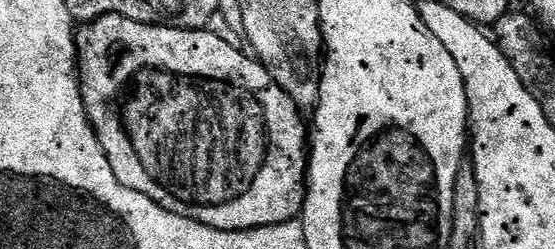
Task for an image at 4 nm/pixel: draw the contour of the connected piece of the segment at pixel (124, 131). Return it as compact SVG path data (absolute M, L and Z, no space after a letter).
M102 16L99 20L91 20L85 26L79 27L76 32L76 63L78 66L78 78L82 86L82 101L86 107L86 117L90 119L90 125L93 126L95 134L98 136L100 146L104 150L104 154L108 158L108 162L112 166L112 174L116 174L116 178L124 186L128 186L132 190L136 190L140 194L144 194L148 198L152 198L152 202L156 202L164 210L168 210L172 214L180 214L189 220L200 222L209 228L216 230L224 230L225 232L246 232L250 228L267 228L273 224L283 224L289 220L296 220L301 217L302 207L306 201L306 185L308 183L308 124L302 121L303 113L294 105L292 98L288 98L288 94L284 94L284 90L273 80L270 72L265 68L253 55L241 52L238 48L233 48L231 41L224 36L217 36L205 30L195 30L193 28L172 28L161 24L141 24L140 22L132 22L123 16Z

